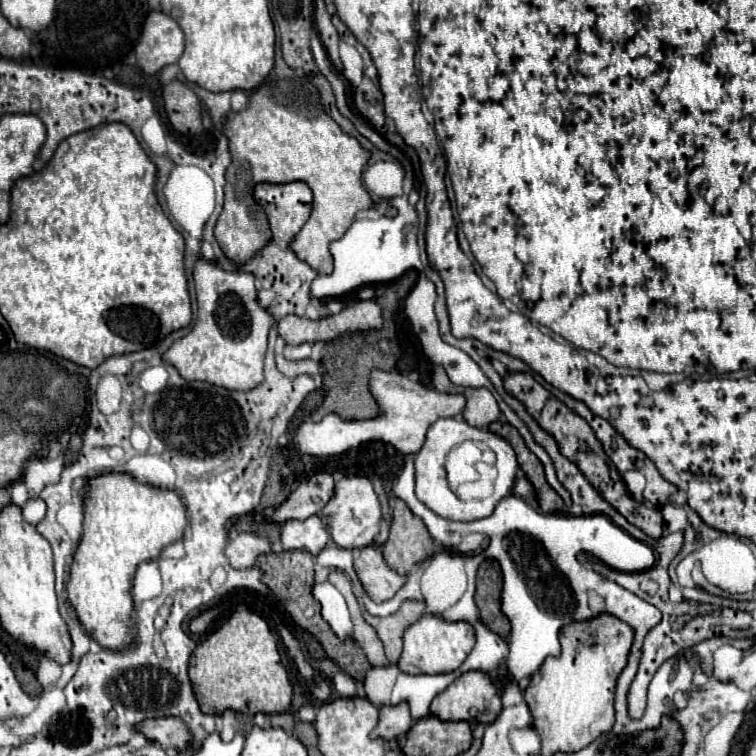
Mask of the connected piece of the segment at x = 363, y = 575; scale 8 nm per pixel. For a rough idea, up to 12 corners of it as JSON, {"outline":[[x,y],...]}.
{"outline":[[381,542],[355,550],[355,572],[375,602],[405,584],[385,564]]}

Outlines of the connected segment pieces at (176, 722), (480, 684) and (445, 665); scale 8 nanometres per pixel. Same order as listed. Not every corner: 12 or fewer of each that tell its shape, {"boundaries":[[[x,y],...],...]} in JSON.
{"boundaries":[[[149,718],[135,726],[163,748],[183,750],[189,732],[183,720]],[[465,672],[431,702],[439,720],[495,720],[501,698],[481,672]],[[425,614],[403,636],[405,674],[457,670],[475,644],[465,622]]]}

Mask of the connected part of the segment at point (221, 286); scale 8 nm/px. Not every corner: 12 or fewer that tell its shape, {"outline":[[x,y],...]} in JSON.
{"outline":[[199,258],[199,318],[163,354],[185,380],[263,382],[275,318],[251,272]]}

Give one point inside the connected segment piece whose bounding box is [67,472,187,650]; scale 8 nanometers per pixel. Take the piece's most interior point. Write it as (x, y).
(127, 522)

